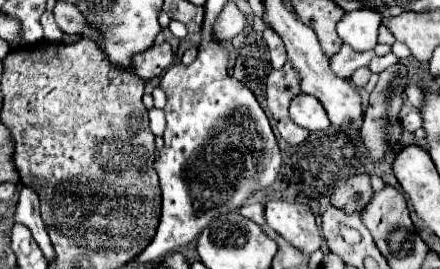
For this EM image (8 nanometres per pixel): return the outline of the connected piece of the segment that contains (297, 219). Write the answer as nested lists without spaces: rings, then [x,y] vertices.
[[[269,201],[265,205],[265,217],[285,241],[303,253],[313,253],[321,247],[321,235],[315,225],[315,215],[301,203]]]

